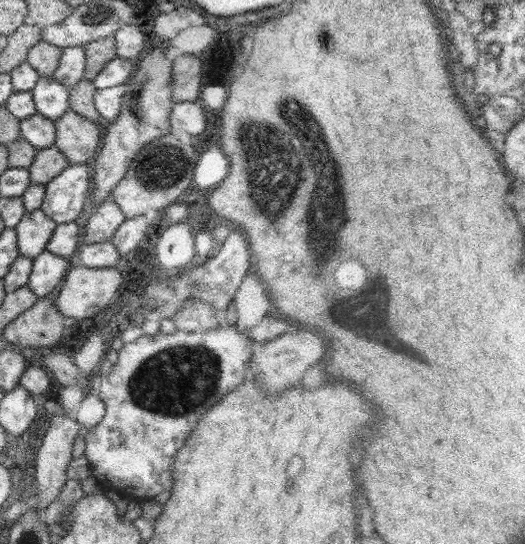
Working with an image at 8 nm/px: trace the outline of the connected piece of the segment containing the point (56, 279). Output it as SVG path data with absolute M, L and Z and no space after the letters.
M42 251L32 259L32 270L26 285L39 298L45 298L55 291L63 282L69 262L67 258L55 255L50 251Z

